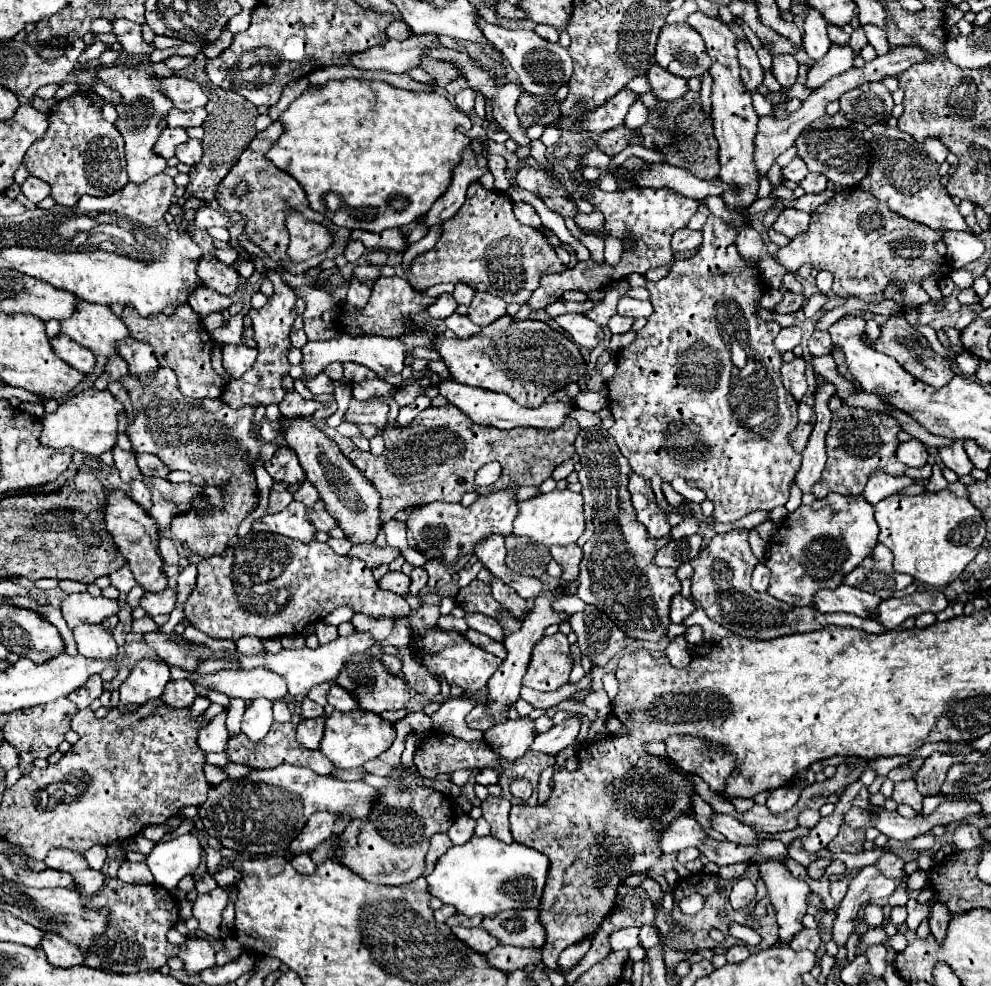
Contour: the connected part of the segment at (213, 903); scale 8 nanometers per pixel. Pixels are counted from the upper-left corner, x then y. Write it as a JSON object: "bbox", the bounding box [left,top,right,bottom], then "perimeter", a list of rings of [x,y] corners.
{"bbox":[193,886,229,942],"perimeter":[[[217,886],[209,894],[199,894],[193,904],[193,916],[199,922],[199,930],[217,942],[223,942],[223,938],[221,938],[221,912],[227,906],[227,902],[229,902],[227,892]]]}

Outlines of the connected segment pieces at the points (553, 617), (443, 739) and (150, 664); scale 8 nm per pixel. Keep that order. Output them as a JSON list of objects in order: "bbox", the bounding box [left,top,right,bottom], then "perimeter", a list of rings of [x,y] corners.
[{"bbox":[485,580,577,724],"perimeter":[[[577,580],[565,584],[563,588],[557,586],[557,588],[549,590],[549,592],[541,592],[539,596],[535,596],[533,608],[527,612],[527,616],[525,616],[525,620],[523,620],[523,626],[521,626],[517,632],[509,634],[509,636],[505,638],[505,642],[503,642],[505,648],[507,648],[507,658],[503,660],[501,668],[493,674],[493,678],[489,680],[489,684],[487,684],[487,700],[485,700],[485,714],[487,714],[495,724],[503,724],[503,722],[507,720],[509,708],[519,700],[521,678],[523,678],[525,668],[527,668],[527,664],[529,664],[533,646],[543,638],[543,636],[541,636],[543,630],[545,630],[547,626],[551,626],[551,624],[559,624],[559,622],[567,622],[567,620],[569,620],[569,614],[557,612],[557,610],[553,608],[553,602],[559,598],[559,594],[575,596],[575,594],[577,594]]]},{"bbox":[415,734,499,780],"perimeter":[[[433,734],[433,740],[429,740],[429,744],[425,744],[425,752],[415,752],[415,766],[421,772],[423,778],[427,780],[435,780],[437,774],[441,772],[455,772],[461,768],[493,768],[497,764],[499,756],[481,740],[481,742],[465,742],[461,738],[449,736],[449,734]]]},{"bbox":[119,660,171,704],"perimeter":[[[139,660],[127,680],[119,686],[119,700],[121,704],[145,704],[151,698],[159,698],[165,690],[165,684],[171,680],[169,666],[163,660]]]}]

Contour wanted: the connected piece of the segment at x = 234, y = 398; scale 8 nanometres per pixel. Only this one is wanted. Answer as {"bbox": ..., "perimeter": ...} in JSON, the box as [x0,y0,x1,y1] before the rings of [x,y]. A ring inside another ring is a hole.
{"bbox":[223,272,305,408],"perimeter":[[[269,272],[267,274],[269,280],[273,282],[273,296],[269,298],[269,302],[259,308],[259,310],[249,310],[249,318],[253,322],[253,338],[257,340],[257,362],[253,364],[253,368],[249,372],[245,372],[245,376],[241,378],[231,378],[225,392],[223,392],[223,400],[231,406],[231,408],[239,408],[245,404],[257,406],[257,404],[279,404],[281,396],[285,394],[285,390],[281,388],[281,376],[289,372],[289,362],[287,362],[287,350],[291,346],[289,342],[289,332],[293,326],[293,320],[303,314],[305,304],[301,298],[295,296],[295,292],[281,280],[281,276],[277,272]]]}

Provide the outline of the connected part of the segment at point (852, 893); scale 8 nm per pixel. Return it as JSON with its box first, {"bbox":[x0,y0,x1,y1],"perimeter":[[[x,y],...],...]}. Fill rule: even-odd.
{"bbox":[831,866,901,946],"perimeter":[[[865,866],[849,884],[849,892],[845,894],[843,902],[837,908],[837,918],[833,922],[833,930],[831,930],[831,938],[835,940],[837,946],[845,946],[853,924],[857,920],[857,912],[859,908],[889,898],[897,886],[901,884],[901,880],[889,880],[885,878],[875,866]]]}

